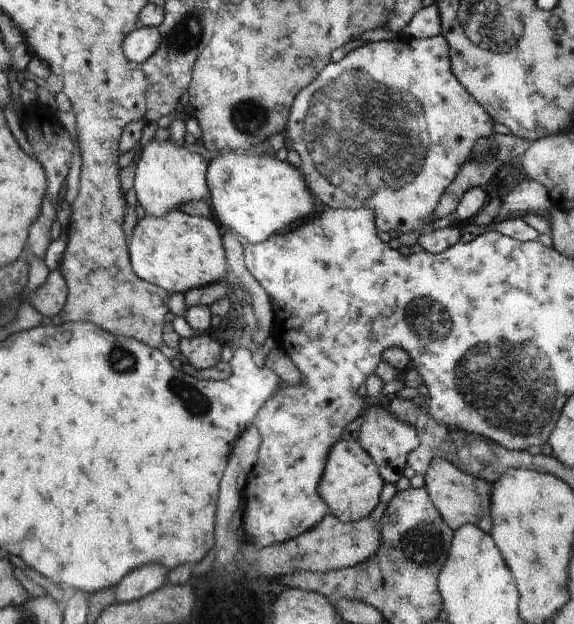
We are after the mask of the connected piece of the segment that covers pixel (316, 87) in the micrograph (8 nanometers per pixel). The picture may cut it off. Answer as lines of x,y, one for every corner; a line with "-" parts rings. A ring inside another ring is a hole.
404,34
394,40
381,40
379,42
366,42
364,45
351,50
337,63
330,62
322,71
296,95
289,113
286,129
286,141
289,148
296,150
301,157
299,168
307,187
315,198
327,205
330,209
368,208
375,213
377,231
422,233
426,231
435,220
435,209
446,191
454,181
461,165
470,157
474,144
481,137
489,136
494,132
493,118
469,94
467,87
454,77
451,72
449,58
449,43
442,34
431,38
413,38

